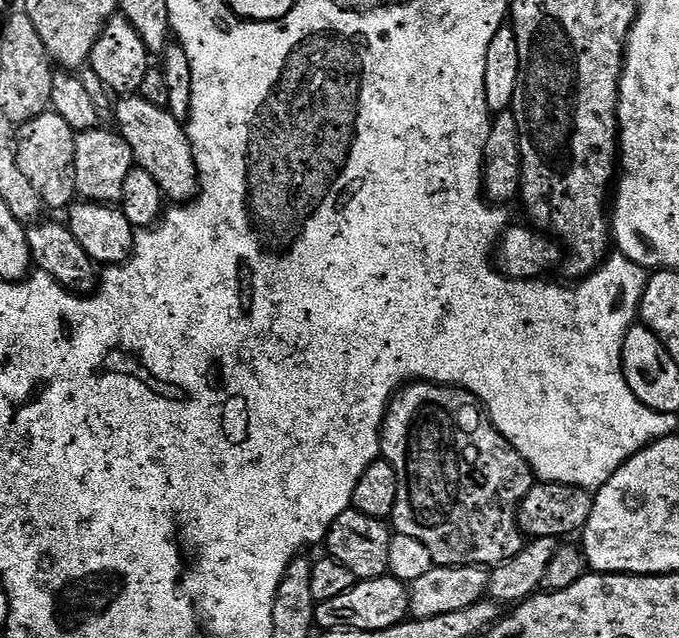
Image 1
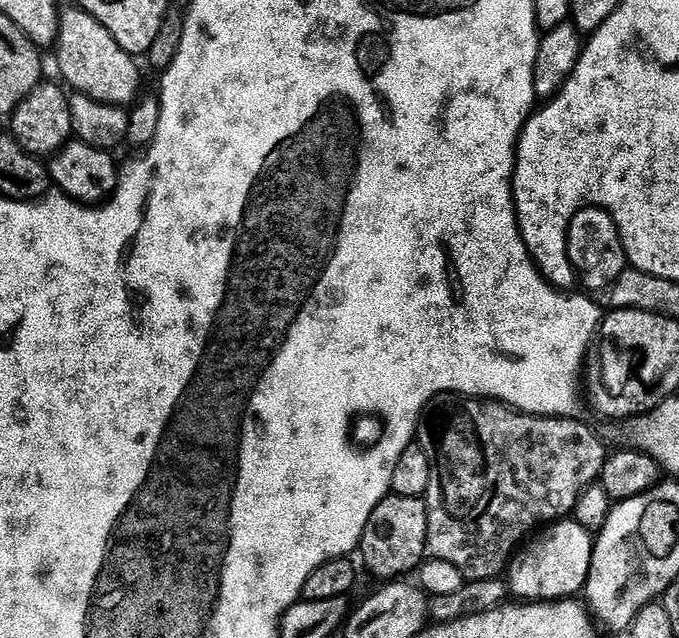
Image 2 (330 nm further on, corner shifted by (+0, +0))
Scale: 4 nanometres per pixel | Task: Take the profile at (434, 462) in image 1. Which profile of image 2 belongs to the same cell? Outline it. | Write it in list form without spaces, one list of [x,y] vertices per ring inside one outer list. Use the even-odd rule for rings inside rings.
[[[452,394],[441,395],[439,398],[431,400],[428,407],[424,409],[422,424],[423,427],[428,427],[428,436],[432,439],[426,444],[432,467],[430,470],[432,484],[428,488],[426,497],[428,505],[427,555],[434,560],[450,562],[450,566],[458,566],[465,581],[497,579],[509,567],[514,553],[525,543],[526,538],[531,537],[541,526],[571,517],[575,513],[580,495],[599,481],[602,466],[610,455],[609,449],[604,449],[603,442],[580,421],[580,418],[528,416],[524,412],[517,412],[515,408],[509,408],[487,398],[457,398]]]

